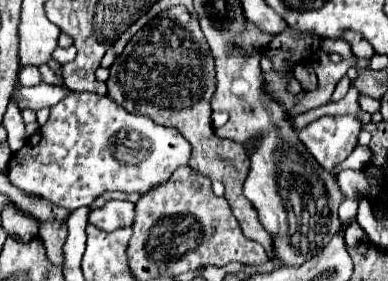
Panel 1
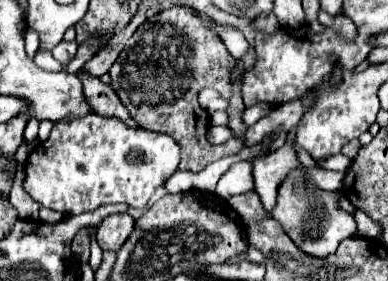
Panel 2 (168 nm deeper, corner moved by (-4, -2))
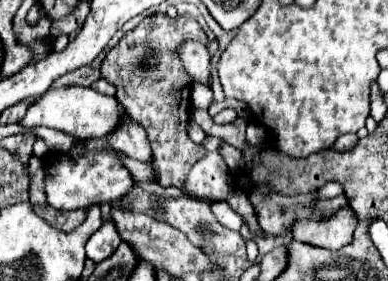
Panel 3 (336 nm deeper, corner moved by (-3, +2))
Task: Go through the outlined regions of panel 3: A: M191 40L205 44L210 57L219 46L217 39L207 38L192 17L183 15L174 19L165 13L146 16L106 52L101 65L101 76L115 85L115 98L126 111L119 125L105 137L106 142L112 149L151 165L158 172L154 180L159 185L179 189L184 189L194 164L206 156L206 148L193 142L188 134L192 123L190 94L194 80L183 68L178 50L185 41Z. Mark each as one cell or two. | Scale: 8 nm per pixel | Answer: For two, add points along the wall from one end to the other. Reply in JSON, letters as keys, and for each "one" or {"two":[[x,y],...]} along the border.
{"A":{"two":[[126,113],[146,132],[151,151],[151,165]]}}

